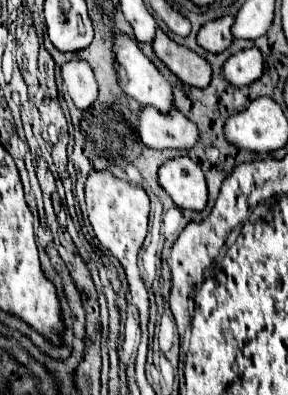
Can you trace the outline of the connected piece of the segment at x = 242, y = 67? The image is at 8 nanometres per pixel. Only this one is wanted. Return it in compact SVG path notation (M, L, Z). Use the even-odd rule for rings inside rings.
M257 47L243 49L227 59L223 65L225 79L235 87L247 87L263 75L263 55Z

